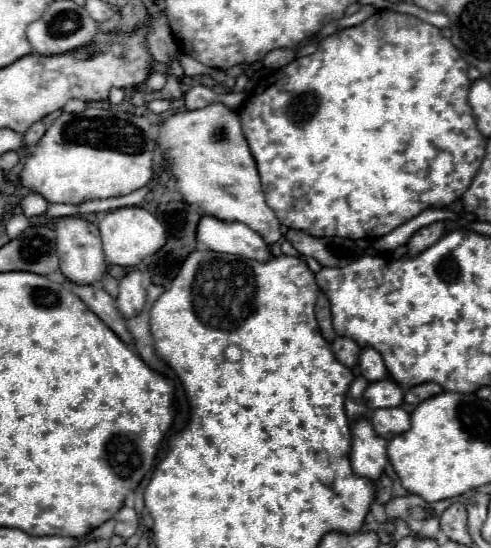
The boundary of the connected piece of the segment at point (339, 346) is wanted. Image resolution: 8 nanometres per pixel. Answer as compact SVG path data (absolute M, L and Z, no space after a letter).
M337 338L331 344L331 350L337 356L337 360L341 360L341 364L353 368L357 364L357 356L359 356L361 348L351 338Z

